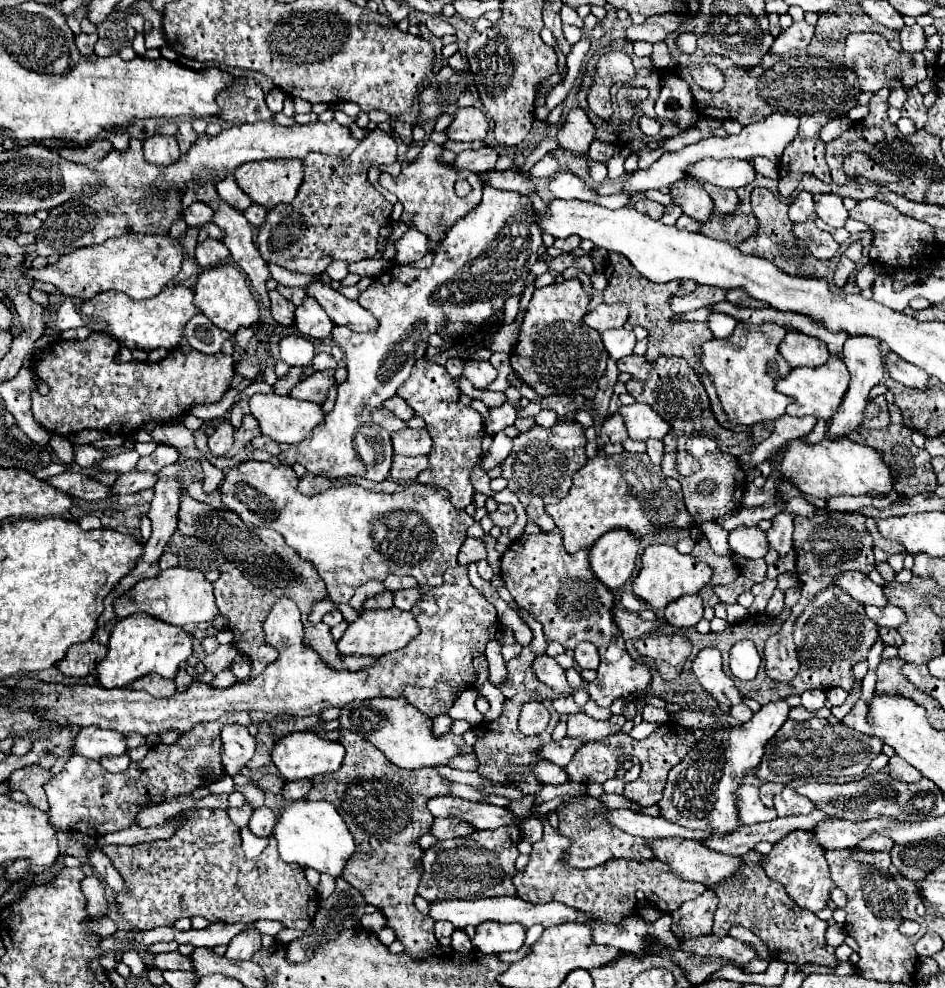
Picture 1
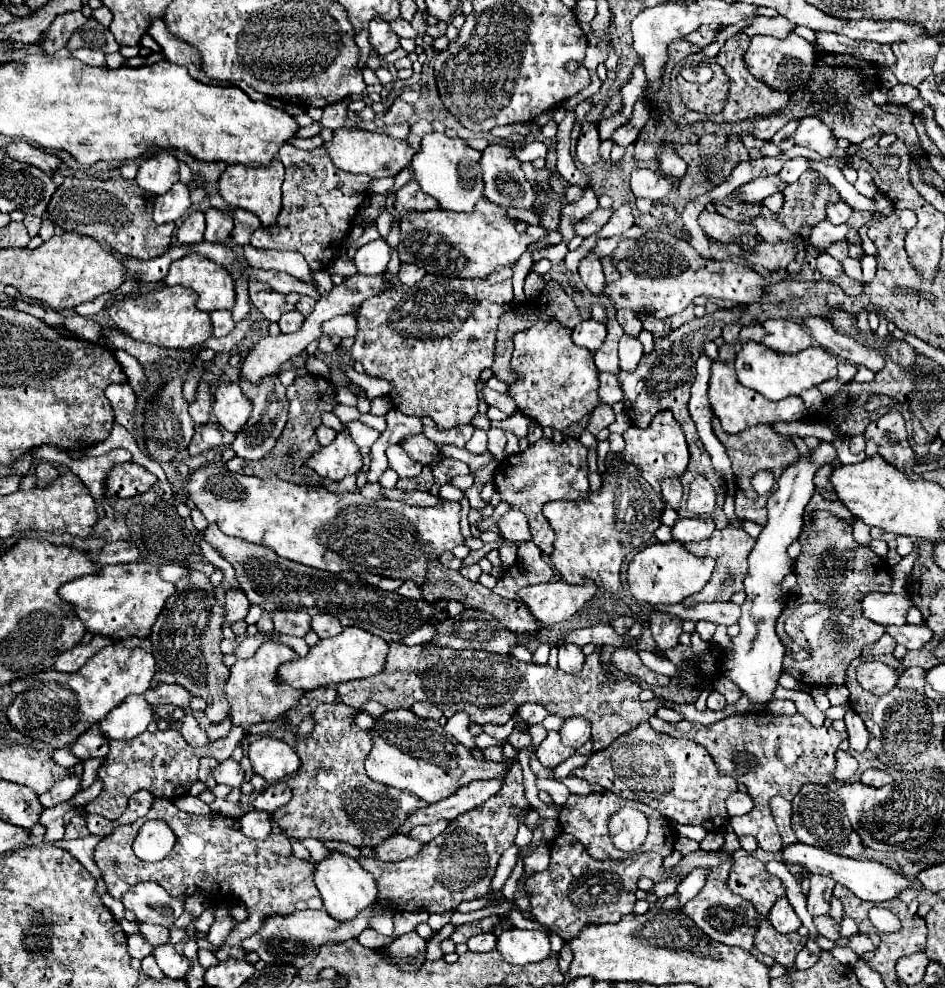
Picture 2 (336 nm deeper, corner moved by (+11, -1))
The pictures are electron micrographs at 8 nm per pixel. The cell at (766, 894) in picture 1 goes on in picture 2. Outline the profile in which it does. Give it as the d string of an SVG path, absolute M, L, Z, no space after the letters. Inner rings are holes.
M761 918L759 930L755 934L755 948L765 956L773 956L779 964L787 968L795 966L795 956L801 952L805 942L807 940L797 932L779 934L777 930L773 930L767 918Z

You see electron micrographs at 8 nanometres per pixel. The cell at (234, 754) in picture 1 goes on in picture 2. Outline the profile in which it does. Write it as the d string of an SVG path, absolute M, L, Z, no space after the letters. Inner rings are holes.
M229 758L229 760L221 762L221 764L215 768L213 778L217 780L217 784L227 784L227 786L231 786L231 788L239 788L239 786L243 784L243 780L245 780L245 772L241 770L239 762L235 762L235 760Z

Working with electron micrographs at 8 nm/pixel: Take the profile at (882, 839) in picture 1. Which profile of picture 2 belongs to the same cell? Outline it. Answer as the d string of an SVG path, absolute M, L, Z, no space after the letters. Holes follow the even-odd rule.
M811 876L809 878L811 888L807 894L807 908L809 914L815 916L827 916L829 914L829 900L831 900L831 892L835 882L831 882L831 878L823 878L823 876Z

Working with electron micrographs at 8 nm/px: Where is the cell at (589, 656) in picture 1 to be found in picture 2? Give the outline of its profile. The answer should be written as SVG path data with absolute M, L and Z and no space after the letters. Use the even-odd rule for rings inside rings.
M559 644L559 668L567 674L575 674L583 668L585 656L575 644Z

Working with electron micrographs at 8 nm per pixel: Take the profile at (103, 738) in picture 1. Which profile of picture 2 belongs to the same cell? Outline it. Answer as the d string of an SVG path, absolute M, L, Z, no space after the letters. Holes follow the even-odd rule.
M131 694L123 700L121 706L111 710L99 730L111 740L131 740L147 730L153 722L153 708L141 694Z

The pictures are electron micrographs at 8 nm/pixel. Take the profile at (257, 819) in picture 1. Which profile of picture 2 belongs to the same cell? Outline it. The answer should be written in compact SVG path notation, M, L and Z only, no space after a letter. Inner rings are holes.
M251 810L247 812L243 818L239 818L241 822L241 832L247 838L253 840L265 840L271 834L271 820L269 814L263 814L259 810Z

